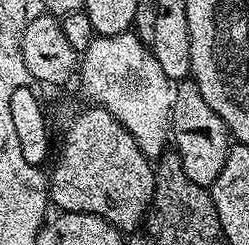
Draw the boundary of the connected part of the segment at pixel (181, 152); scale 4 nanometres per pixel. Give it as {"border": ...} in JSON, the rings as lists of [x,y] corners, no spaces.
{"border":[[[185,79],[175,86],[172,95],[170,141],[174,152],[182,159],[182,171],[186,171],[186,176],[194,179],[194,183],[211,187],[226,163],[230,134],[226,123],[222,123],[222,119],[218,119],[206,99],[202,99],[196,82],[191,79]]]}

